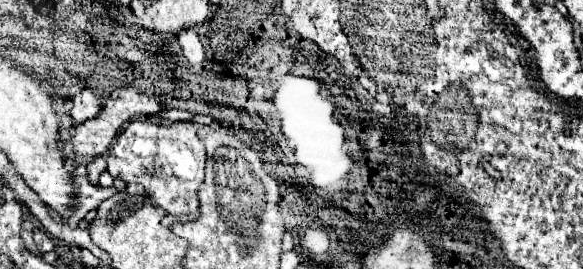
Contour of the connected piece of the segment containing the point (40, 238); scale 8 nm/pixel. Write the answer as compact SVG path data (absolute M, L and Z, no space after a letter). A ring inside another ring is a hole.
M34 229L34 241L36 241L36 245L40 247L42 253L54 251L54 243L52 243L52 239L48 237L46 231L42 231L42 229Z

